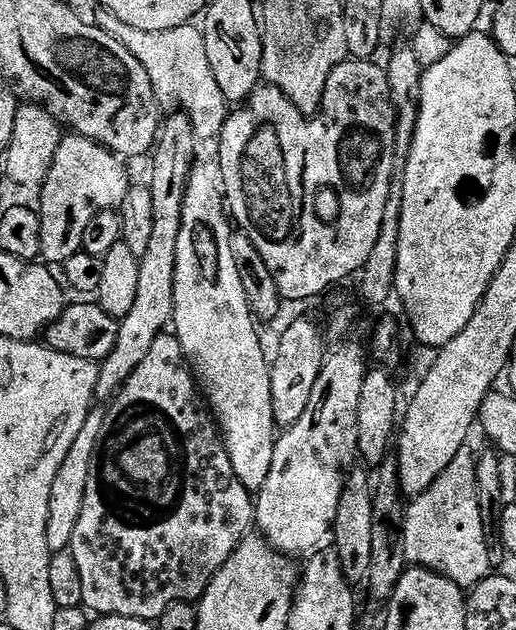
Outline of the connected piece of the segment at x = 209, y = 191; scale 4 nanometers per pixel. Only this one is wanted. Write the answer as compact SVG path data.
M196 166L184 197L173 281L173 334L213 412L237 481L241 481L247 491L257 493L269 478L277 438L271 369L233 257L233 223L225 206L225 196L216 172L211 171Z

